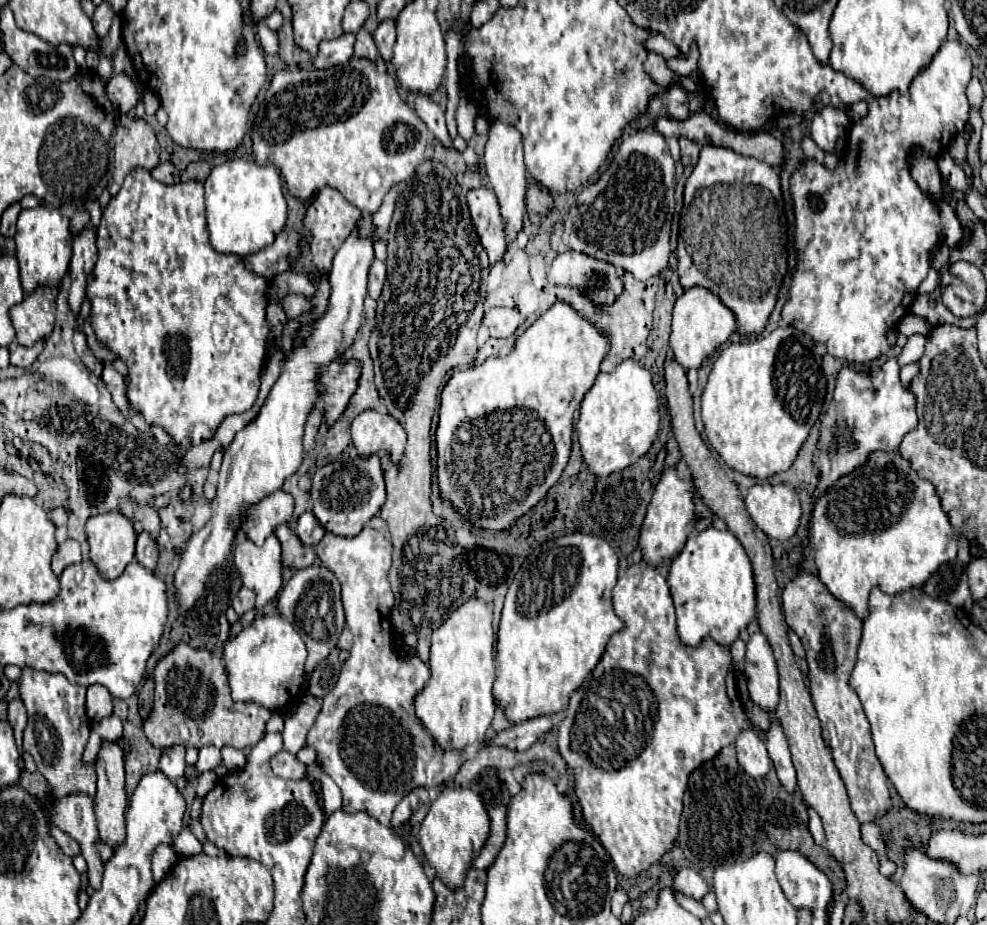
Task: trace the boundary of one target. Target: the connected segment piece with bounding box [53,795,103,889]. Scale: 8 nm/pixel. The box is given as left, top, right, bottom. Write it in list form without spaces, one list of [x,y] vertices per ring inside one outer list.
[[[87,795],[63,797],[53,805],[53,823],[79,843],[81,855],[87,861],[89,885],[99,889],[103,879],[103,861],[99,861],[99,849],[95,845],[99,833],[91,803],[93,801]]]

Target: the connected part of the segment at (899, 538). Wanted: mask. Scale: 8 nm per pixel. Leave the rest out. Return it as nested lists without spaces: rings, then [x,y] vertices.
[[[875,451],[861,467],[821,493],[811,513],[809,543],[815,553],[819,579],[841,603],[851,607],[863,619],[867,617],[869,593],[875,585],[889,595],[921,587],[939,565],[955,561],[959,539],[947,513],[943,513],[939,493],[935,493],[931,481],[923,481],[919,473],[911,469],[911,463],[897,451]]]

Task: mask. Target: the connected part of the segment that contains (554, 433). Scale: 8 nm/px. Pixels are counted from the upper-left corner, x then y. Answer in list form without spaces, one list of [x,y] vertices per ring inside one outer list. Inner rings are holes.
[[[557,301],[555,305],[551,305],[515,343],[515,349],[507,355],[507,357],[491,357],[481,365],[469,367],[465,371],[455,371],[453,377],[449,379],[449,383],[443,389],[441,395],[441,411],[439,411],[439,427],[435,433],[437,439],[437,477],[439,477],[439,487],[441,487],[441,495],[443,499],[451,501],[457,511],[465,517],[469,517],[469,521],[475,527],[481,529],[493,529],[493,531],[501,531],[507,529],[517,517],[521,517],[523,513],[527,513],[533,505],[537,505],[537,501],[557,483],[557,479],[561,477],[561,471],[565,469],[567,461],[569,461],[569,453],[571,453],[571,435],[573,435],[573,413],[575,409],[579,409],[585,393],[593,387],[597,375],[599,375],[599,367],[601,361],[605,359],[609,349],[609,335],[603,333],[595,323],[591,323],[589,319],[585,319],[579,311],[575,311],[569,303],[565,301]],[[539,419],[545,425],[547,431],[539,431]]]

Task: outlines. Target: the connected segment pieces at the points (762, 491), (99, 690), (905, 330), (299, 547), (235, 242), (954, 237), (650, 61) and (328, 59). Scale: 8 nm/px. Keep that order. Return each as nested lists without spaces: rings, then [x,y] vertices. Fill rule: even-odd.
[[[757,483],[745,497],[749,515],[767,537],[785,541],[791,539],[803,515],[803,505],[795,487],[779,483]]]
[[[103,685],[87,687],[87,715],[97,723],[113,715],[113,697]]]
[[[907,315],[901,323],[899,323],[899,333],[911,337],[915,333],[923,333],[927,335],[927,325],[925,325],[925,319],[919,319],[919,317],[913,317],[913,315]]]
[[[279,525],[279,529],[275,529],[275,537],[283,549],[283,569],[305,569],[315,561],[315,551],[305,547],[287,525]]]
[[[231,159],[223,165],[215,167],[205,181],[205,205],[207,205],[207,223],[211,233],[211,245],[219,253],[233,253],[247,257],[251,253],[261,251],[263,247],[275,241],[275,235],[283,229],[287,221],[287,201],[283,195],[283,185],[277,167],[273,165],[257,165],[247,159]]]
[[[939,203],[939,211],[941,211],[941,229],[943,229],[945,243],[949,247],[957,245],[963,237],[963,231],[961,231],[961,223],[959,223],[955,211],[947,203]]]
[[[649,53],[649,57],[643,63],[643,69],[661,87],[671,87],[671,85],[675,85],[679,81],[677,75],[673,71],[669,71],[665,59],[661,55],[657,55],[657,53]]]
[[[345,33],[339,39],[321,41],[319,51],[313,57],[313,67],[327,69],[327,67],[343,65],[353,55],[353,43],[355,43],[355,35],[351,35],[351,33]]]

